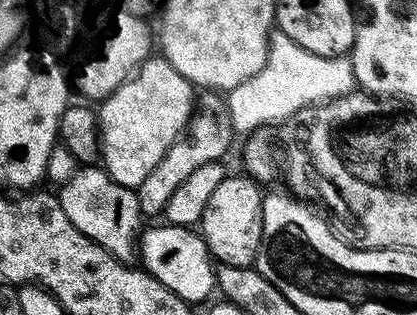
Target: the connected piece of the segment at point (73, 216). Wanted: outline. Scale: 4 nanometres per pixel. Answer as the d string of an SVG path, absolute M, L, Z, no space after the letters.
M84 164L76 169L80 170L74 171L58 189L62 212L66 212L70 224L74 224L82 236L94 240L120 261L131 263L138 254L138 239L142 229L140 201L135 189L118 184L99 165Z

